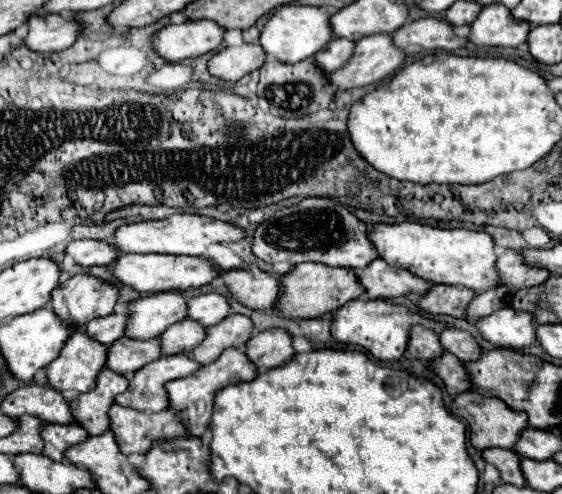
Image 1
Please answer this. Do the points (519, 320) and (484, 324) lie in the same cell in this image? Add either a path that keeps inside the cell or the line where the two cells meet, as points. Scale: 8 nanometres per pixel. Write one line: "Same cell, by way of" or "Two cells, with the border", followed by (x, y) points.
Same cell, by way of (501, 327)

